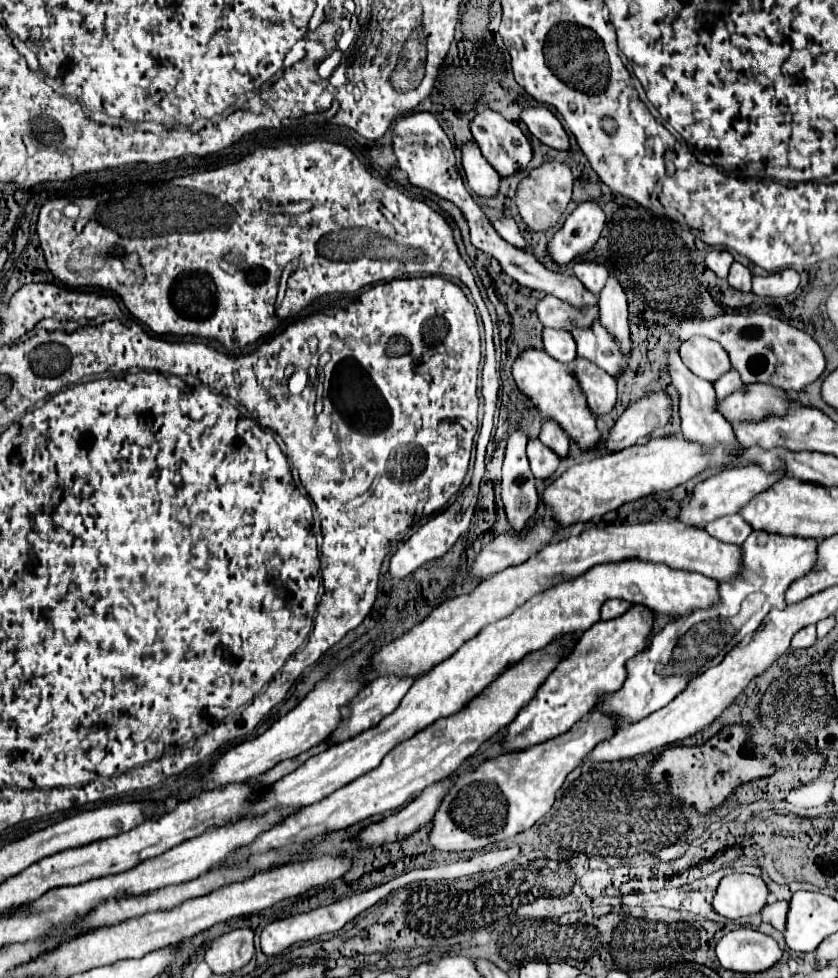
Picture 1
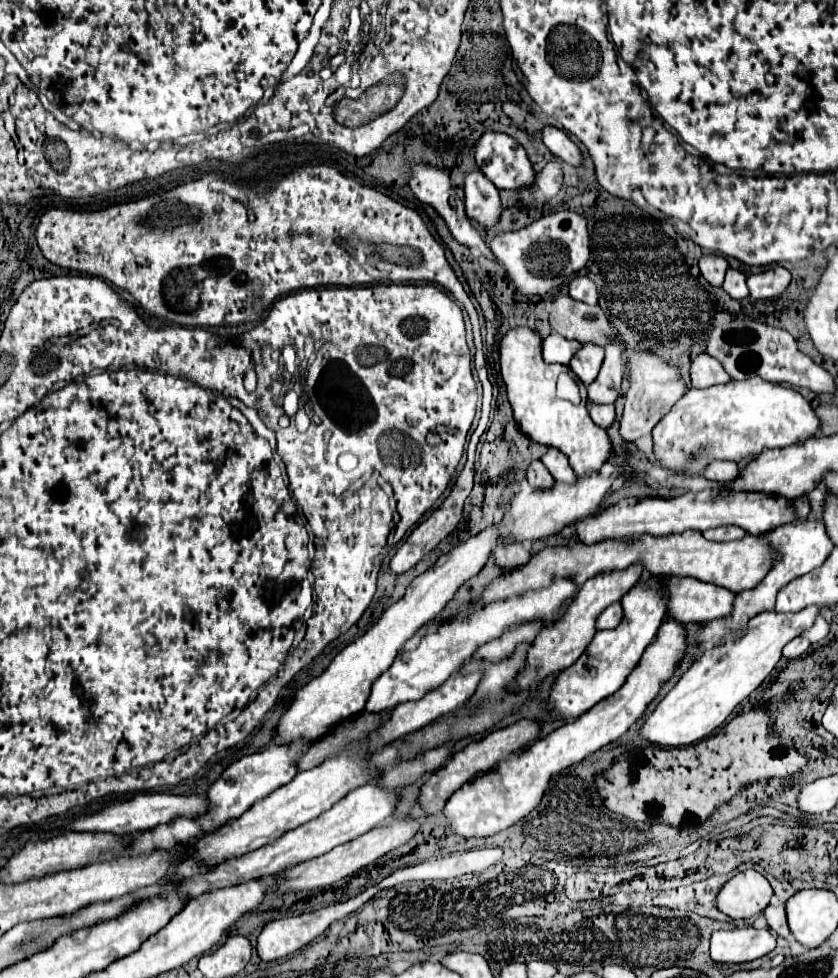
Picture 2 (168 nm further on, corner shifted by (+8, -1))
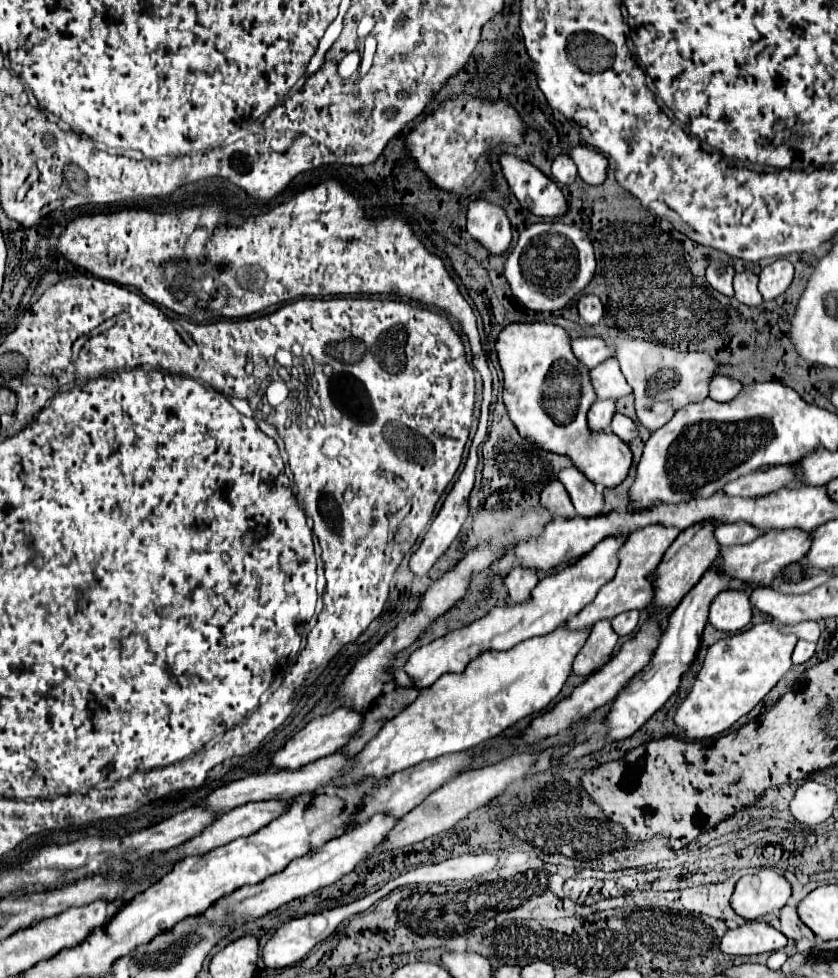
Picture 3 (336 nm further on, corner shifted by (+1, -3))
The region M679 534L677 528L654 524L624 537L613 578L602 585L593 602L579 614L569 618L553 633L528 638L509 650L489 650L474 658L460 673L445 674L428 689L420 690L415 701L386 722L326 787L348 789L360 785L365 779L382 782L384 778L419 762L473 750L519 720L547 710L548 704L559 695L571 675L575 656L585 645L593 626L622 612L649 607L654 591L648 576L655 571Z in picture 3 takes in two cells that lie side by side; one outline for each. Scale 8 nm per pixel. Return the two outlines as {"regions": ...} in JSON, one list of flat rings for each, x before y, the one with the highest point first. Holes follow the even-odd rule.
{"regions":[[[657,524,645,526,645,529,637,530,624,537,623,546,618,551,618,568,609,582,604,583,598,590,595,599,587,604,576,616,569,618,564,627,572,631,592,629,599,621,611,620,614,616,628,610,645,610,653,601,654,591,648,576,655,571,659,562,663,559,665,551,679,536,677,528,665,527]],[[561,625,553,633,528,638,512,649,497,651,489,650,474,658,460,673,448,673,436,680,428,689,420,690,415,701,402,710,395,718,386,722,379,733,368,740,361,752,349,759,348,766,339,775,330,780,326,787,332,789,348,789,358,786,365,779,384,781,400,770,409,769,419,762,434,760,446,754,473,750,477,745,490,740,511,728,519,720,542,713,548,704,561,692,565,681,572,672,575,656,585,645,590,629,572,631]]]}

